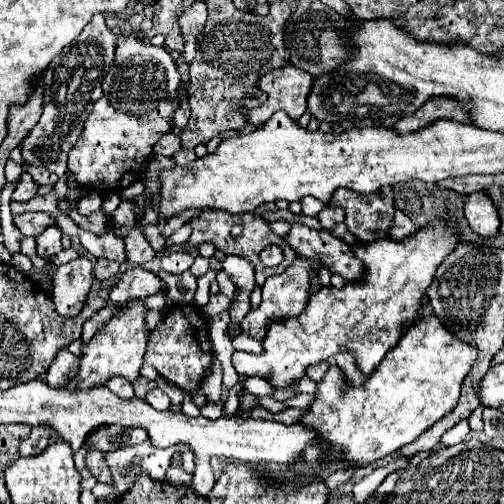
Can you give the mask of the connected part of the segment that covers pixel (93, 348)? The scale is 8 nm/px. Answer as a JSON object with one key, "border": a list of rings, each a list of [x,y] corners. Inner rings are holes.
{"border":[[[132,299],[132,303],[118,307],[112,319],[90,339],[90,343],[84,345],[82,357],[80,357],[80,371],[76,379],[68,383],[68,389],[74,389],[74,387],[88,389],[94,385],[104,385],[112,375],[122,375],[128,381],[134,381],[140,375],[140,367],[144,363],[142,357],[150,339],[150,329],[146,327],[148,311],[150,309],[142,299]]]}

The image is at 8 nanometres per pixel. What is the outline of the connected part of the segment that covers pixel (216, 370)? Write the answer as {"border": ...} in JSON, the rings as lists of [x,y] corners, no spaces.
{"border":[[[214,361],[210,369],[212,371],[206,375],[202,391],[204,391],[208,401],[220,401],[220,397],[222,397],[222,393],[220,393],[222,391],[222,387],[220,387],[222,385],[222,367],[218,361]]]}

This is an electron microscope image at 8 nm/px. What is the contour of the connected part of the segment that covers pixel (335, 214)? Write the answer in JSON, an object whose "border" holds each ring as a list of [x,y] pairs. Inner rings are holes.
{"border":[[[328,203],[328,205],[324,205],[324,209],[318,213],[318,221],[320,221],[322,229],[332,231],[336,223],[342,223],[342,221],[344,221],[344,209]]]}

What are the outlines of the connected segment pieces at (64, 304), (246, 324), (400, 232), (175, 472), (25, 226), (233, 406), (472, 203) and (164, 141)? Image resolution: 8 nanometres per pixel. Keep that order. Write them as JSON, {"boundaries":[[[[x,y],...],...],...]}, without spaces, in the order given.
{"boundaries":[[[[86,255],[56,267],[52,279],[52,301],[58,315],[74,317],[82,311],[86,295],[92,287],[92,261]]],[[[296,257],[294,263],[280,275],[276,277],[268,277],[264,287],[262,287],[262,303],[258,309],[250,311],[244,319],[242,319],[242,331],[252,335],[254,339],[264,339],[266,333],[266,321],[268,319],[284,319],[284,317],[294,317],[300,315],[300,311],[304,311],[304,307],[308,305],[308,299],[312,295],[310,291],[310,279],[312,275],[318,271],[318,263],[314,259],[304,259],[304,257]]],[[[396,209],[394,219],[392,219],[392,227],[390,227],[390,237],[392,239],[404,239],[412,233],[416,233],[416,223],[410,217],[406,217],[400,209]]],[[[170,466],[164,481],[168,481],[174,485],[190,485],[192,481],[192,474],[184,471],[182,468]]],[[[22,213],[22,215],[14,217],[14,223],[22,231],[22,235],[36,237],[48,225],[54,225],[54,219],[50,215],[46,215],[46,213]]],[[[230,391],[228,393],[228,399],[226,399],[226,403],[224,403],[224,409],[222,409],[222,417],[232,417],[232,415],[236,415],[236,411],[238,411],[238,393],[234,393],[234,391]]],[[[470,193],[464,203],[464,215],[474,233],[482,237],[492,237],[498,233],[500,219],[492,201],[482,193]]],[[[166,133],[158,143],[156,143],[156,149],[154,153],[156,155],[164,155],[164,157],[172,157],[176,151],[180,151],[182,145],[180,145],[180,139],[174,135],[174,133]]]]}

